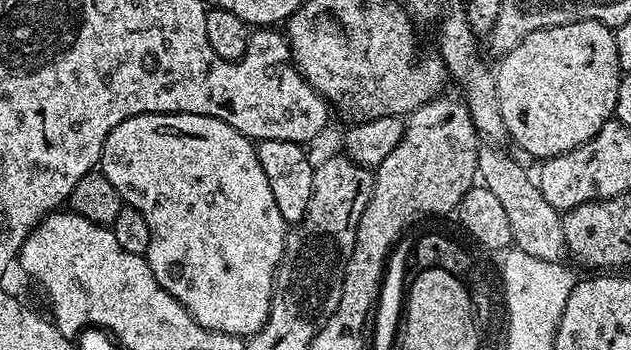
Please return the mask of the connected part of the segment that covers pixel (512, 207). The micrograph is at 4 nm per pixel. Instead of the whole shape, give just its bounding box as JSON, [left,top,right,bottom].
[476,145,565,261]

